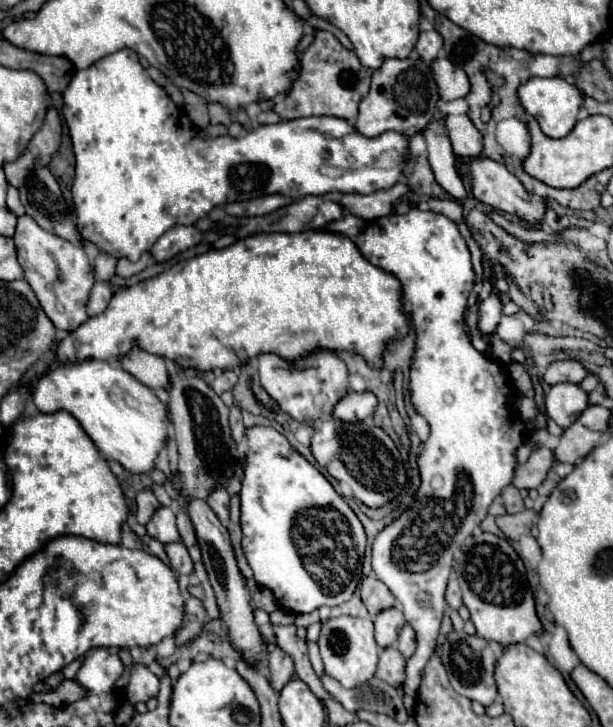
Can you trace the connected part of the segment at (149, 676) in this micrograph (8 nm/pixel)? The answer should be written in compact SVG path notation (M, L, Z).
M134 665L130 669L130 683L126 689L126 699L134 705L138 701L148 701L156 697L160 689L158 677L146 665Z

